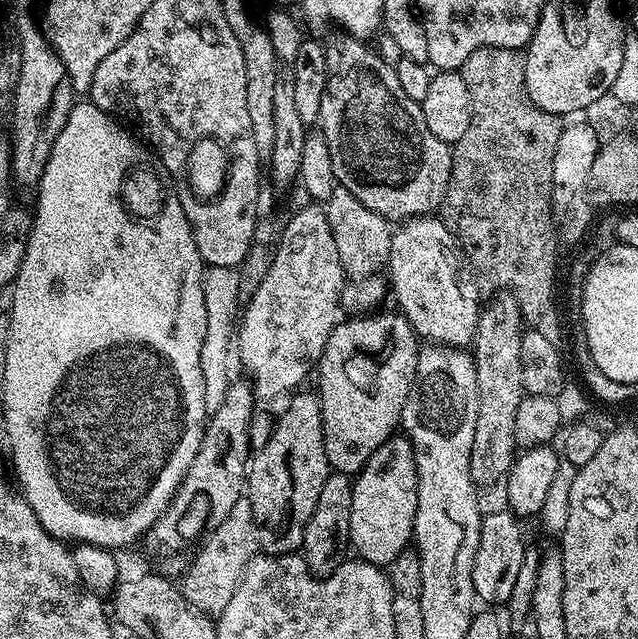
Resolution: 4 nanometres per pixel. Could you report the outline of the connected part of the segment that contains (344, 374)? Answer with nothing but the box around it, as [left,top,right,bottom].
[316,311,420,475]

